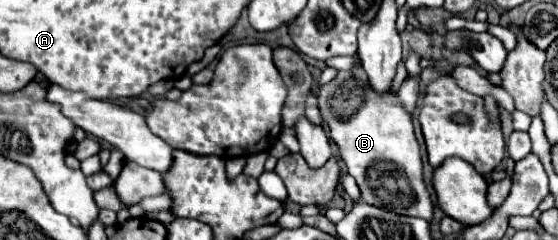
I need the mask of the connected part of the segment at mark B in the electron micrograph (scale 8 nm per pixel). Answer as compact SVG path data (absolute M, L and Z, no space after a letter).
M361 65L357 71L353 71L353 77L341 77L341 73L337 73L337 77L331 83L321 87L317 97L319 97L321 117L329 125L329 137L339 145L339 149L341 149L339 157L341 157L341 161L345 161L349 175L357 181L357 185L361 189L361 199L369 205L383 207L383 209L389 209L399 215L409 215L409 217L413 215L413 217L431 221L433 219L433 201L431 201L431 195L423 181L423 161L421 161L419 143L415 139L411 117L403 109L399 97L395 97L391 93L377 95L367 85L367 75L361 69Z

